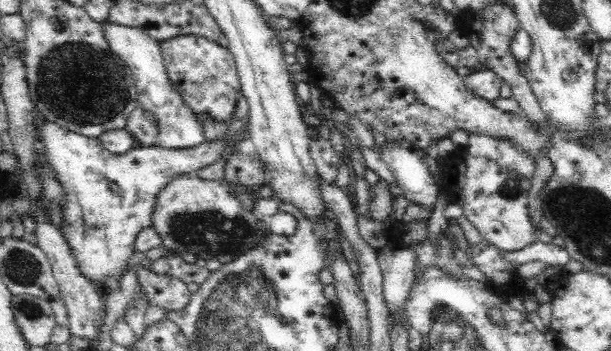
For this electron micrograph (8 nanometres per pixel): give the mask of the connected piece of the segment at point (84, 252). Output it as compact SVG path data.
M44 119L36 127L38 144L45 147L45 159L51 165L53 175L57 177L63 191L65 191L65 206L63 206L63 229L71 253L82 276L85 276L94 287L101 292L106 292L106 280L115 277L120 280L124 276L128 261L134 253L134 240L142 228L152 226L153 208L157 194L177 176L197 173L201 168L217 162L225 152L225 138L203 143L186 149L163 148L157 145L150 147L131 147L127 152L115 154L107 150L99 137L83 136L71 130L65 131L58 124Z

